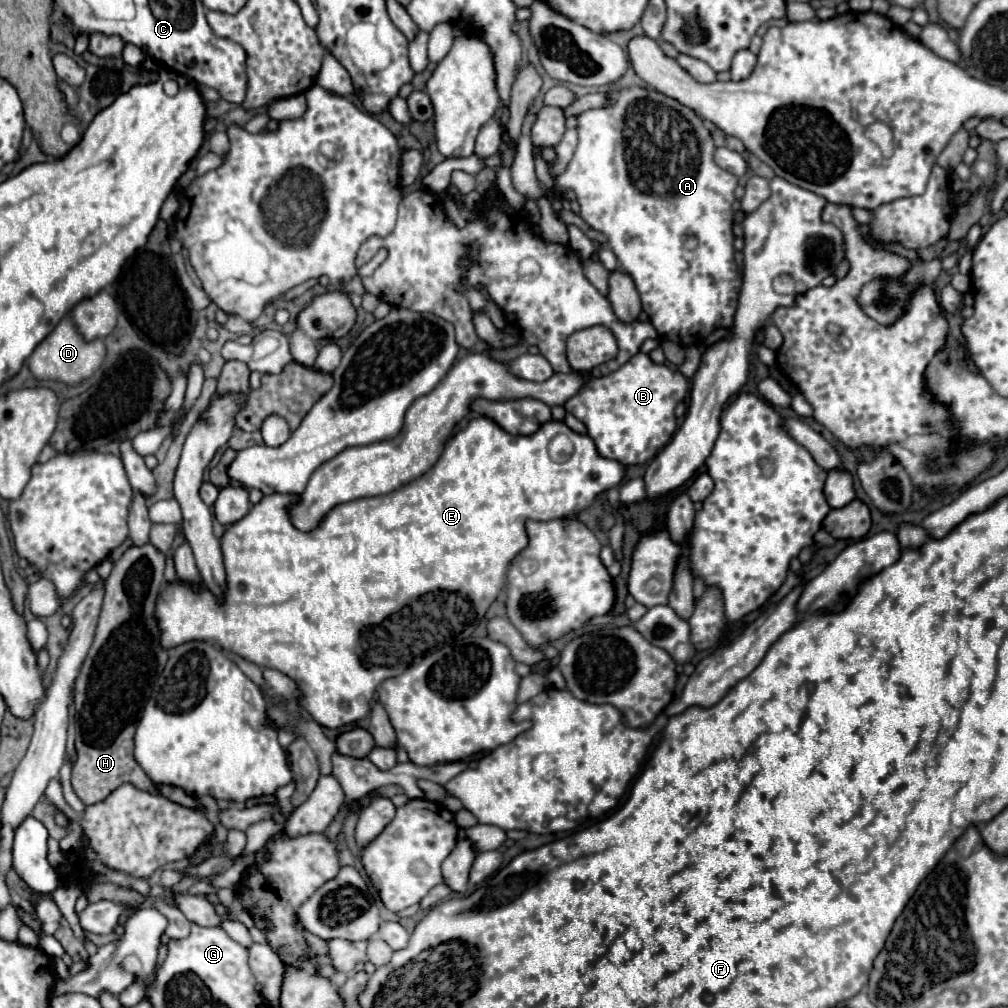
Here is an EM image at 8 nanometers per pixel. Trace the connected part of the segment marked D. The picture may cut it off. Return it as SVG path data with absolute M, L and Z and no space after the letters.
M65 316L55 330L35 348L35 352L29 356L27 364L35 378L39 380L61 380L65 384L77 384L85 378L89 378L103 362L105 358L105 344L101 338L87 342L75 328L71 316Z

